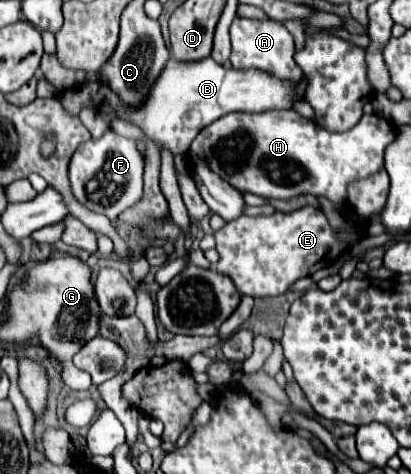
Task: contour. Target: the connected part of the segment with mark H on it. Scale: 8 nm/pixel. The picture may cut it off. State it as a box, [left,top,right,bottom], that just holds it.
[191,110,395,206]

